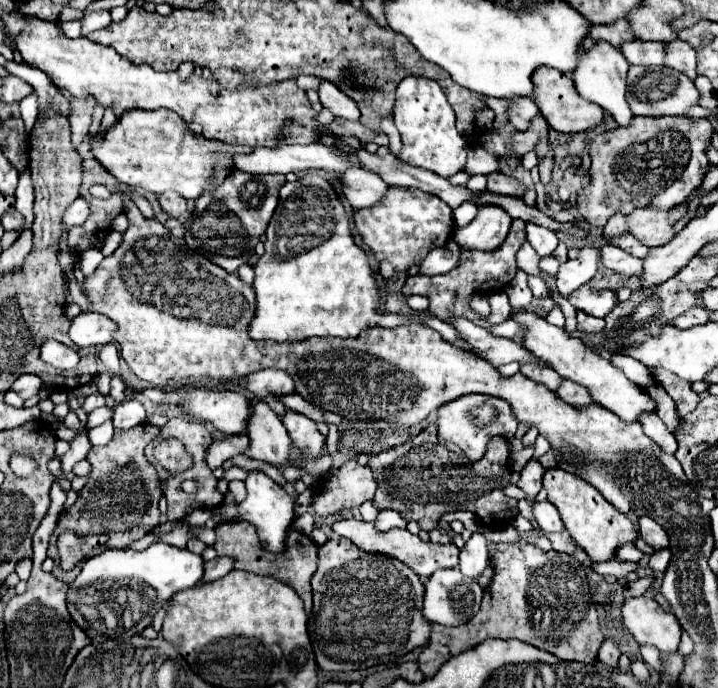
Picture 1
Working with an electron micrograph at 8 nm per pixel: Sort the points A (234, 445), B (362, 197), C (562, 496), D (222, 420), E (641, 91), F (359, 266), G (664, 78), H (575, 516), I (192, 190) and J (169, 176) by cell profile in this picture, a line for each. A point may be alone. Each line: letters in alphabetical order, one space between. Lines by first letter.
A
B
C H
D
E G
F
I J

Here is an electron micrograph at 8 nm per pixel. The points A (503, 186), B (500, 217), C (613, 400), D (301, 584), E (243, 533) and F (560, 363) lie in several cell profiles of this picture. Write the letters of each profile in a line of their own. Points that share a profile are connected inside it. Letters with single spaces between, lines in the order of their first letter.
A
B
C F
D E

